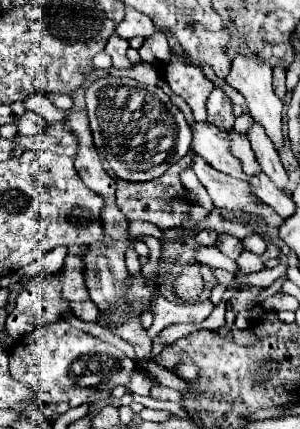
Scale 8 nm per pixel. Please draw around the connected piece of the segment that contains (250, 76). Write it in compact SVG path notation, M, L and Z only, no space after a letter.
M255 54L253 56L237 56L233 60L233 68L229 72L229 76L225 78L225 82L229 86L233 86L235 90L239 90L243 96L245 96L245 102L247 102L247 108L249 108L249 114L251 118L265 128L267 136L271 138L271 142L275 144L275 150L281 152L283 148L283 132L281 132L281 118L283 118L283 102L277 98L277 94L273 92L273 86L271 86L271 68L269 64L265 64L261 58L257 58Z

